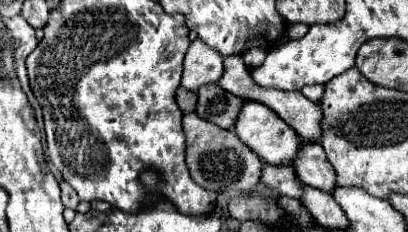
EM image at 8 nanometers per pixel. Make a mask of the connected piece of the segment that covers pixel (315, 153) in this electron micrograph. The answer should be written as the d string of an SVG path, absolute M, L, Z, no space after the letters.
M301 139L297 159L293 159L293 169L295 169L297 179L303 185L309 185L327 193L331 193L337 187L333 167L329 165L325 151L321 149L319 143Z

